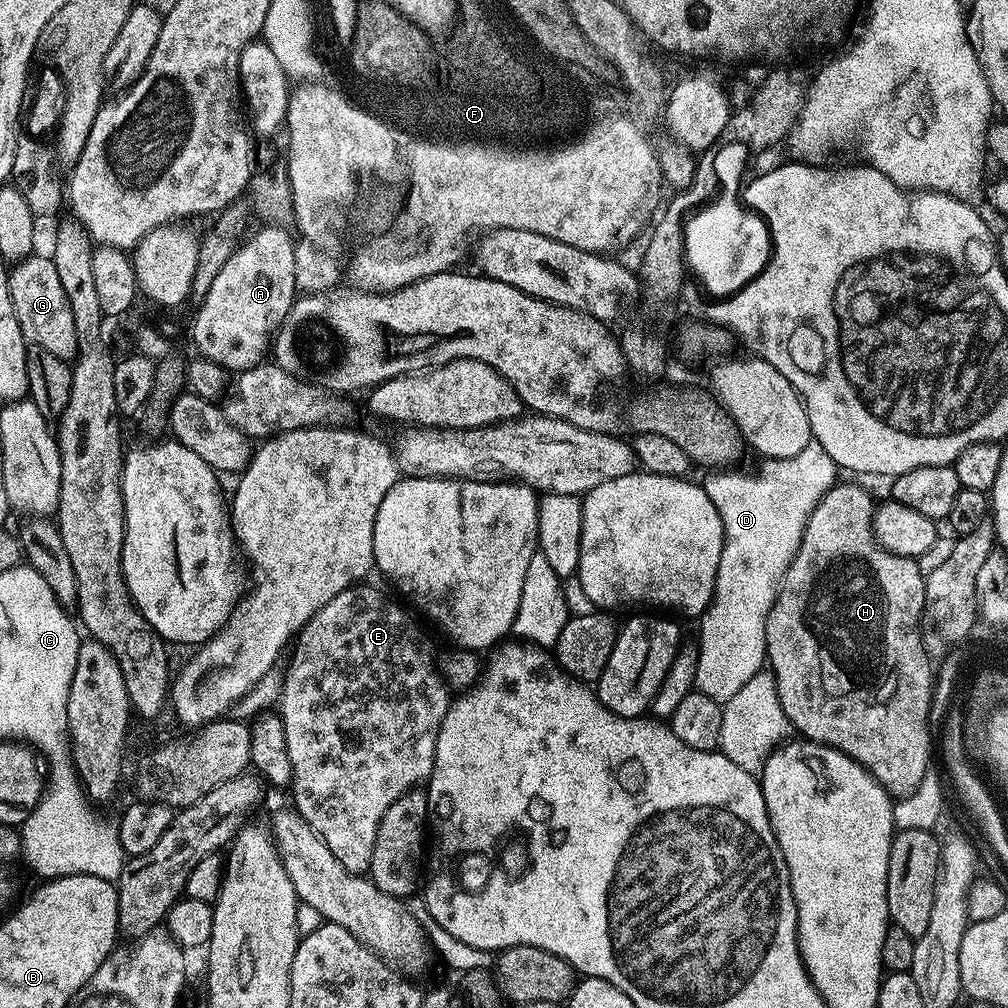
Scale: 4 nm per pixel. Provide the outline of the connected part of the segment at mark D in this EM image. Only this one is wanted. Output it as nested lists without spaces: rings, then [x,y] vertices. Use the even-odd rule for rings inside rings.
[[[815,440],[803,447],[798,454],[786,459],[771,458],[765,459],[763,466],[758,476],[752,478],[744,474],[732,474],[730,470],[720,470],[708,474],[708,478],[702,482],[702,487],[706,490],[707,497],[714,502],[715,509],[718,510],[719,517],[722,518],[724,545],[722,546],[722,558],[718,562],[718,574],[716,575],[716,585],[712,590],[712,600],[709,601],[708,607],[704,609],[699,617],[700,623],[700,640],[698,640],[699,654],[697,660],[697,672],[695,687],[702,694],[714,696],[717,698],[723,697],[725,694],[731,693],[733,690],[740,688],[750,680],[755,672],[761,671],[766,664],[766,618],[770,614],[770,610],[774,606],[777,594],[780,593],[780,585],[784,583],[784,575],[786,570],[792,565],[792,559],[796,557],[796,552],[800,548],[800,543],[804,537],[806,522],[809,520],[810,514],[816,508],[818,502],[824,497],[825,493],[832,487],[835,487],[838,473],[838,466],[830,454],[822,445]]]

